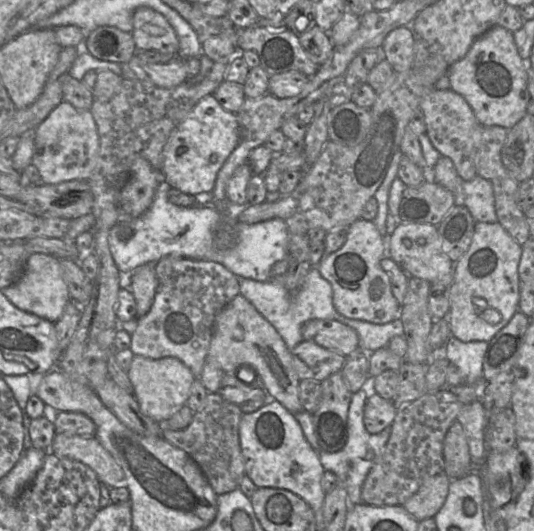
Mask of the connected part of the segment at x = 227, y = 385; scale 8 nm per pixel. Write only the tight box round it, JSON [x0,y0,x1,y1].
[218,373,269,405]

